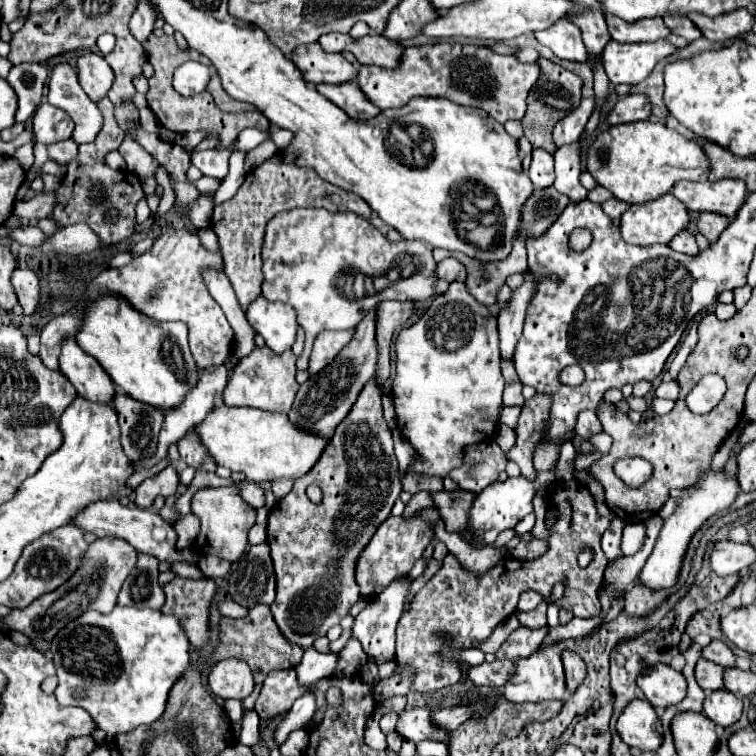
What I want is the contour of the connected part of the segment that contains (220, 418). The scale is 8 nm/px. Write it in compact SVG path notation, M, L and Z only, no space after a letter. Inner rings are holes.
M224 405L212 407L208 417L196 425L196 435L216 465L232 471L244 471L246 479L254 483L266 483L280 477L302 477L312 469L328 443L318 435L292 427L284 413Z

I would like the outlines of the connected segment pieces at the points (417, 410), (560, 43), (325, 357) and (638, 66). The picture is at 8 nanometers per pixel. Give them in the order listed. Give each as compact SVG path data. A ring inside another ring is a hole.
M452 281L448 291L432 301L420 321L402 329L396 337L396 377L392 383L392 399L398 427L418 453L418 461L412 465L410 473L446 477L452 467L460 465L464 445L490 439L498 425L502 391L504 379L500 373L498 319L486 305L478 303L468 293L464 283Z
M558 19L552 27L544 31L534 33L536 41L552 49L552 53L558 59L568 59L568 61L586 61L586 47L580 39L578 27L568 23L568 19Z
M346 329L346 331L322 331L316 341L314 341L314 349L310 355L310 375L316 375L320 369L324 369L328 363L334 361L334 357L342 351L342 347L346 347L350 343L350 339L354 337L354 329Z
M608 41L602 49L602 63L610 83L628 83L636 85L644 81L654 65L674 53L676 47L668 41L652 41L652 43L616 43Z

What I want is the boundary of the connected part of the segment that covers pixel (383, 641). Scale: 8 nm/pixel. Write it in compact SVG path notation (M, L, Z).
M408 575L396 577L380 595L374 597L372 603L368 603L366 609L362 609L356 615L352 635L362 641L362 647L366 651L366 655L372 657L376 665L396 661L396 623L404 613L404 603L406 603L406 599L410 595L410 587L412 587L412 579Z

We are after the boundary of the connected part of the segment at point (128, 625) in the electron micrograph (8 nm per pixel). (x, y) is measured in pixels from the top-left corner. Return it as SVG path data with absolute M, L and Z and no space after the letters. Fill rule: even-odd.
M120 605L106 615L86 611L52 639L50 651L58 673L54 695L60 705L86 709L96 727L114 739L138 725L150 725L162 715L170 687L190 665L188 647L178 619L160 611Z

